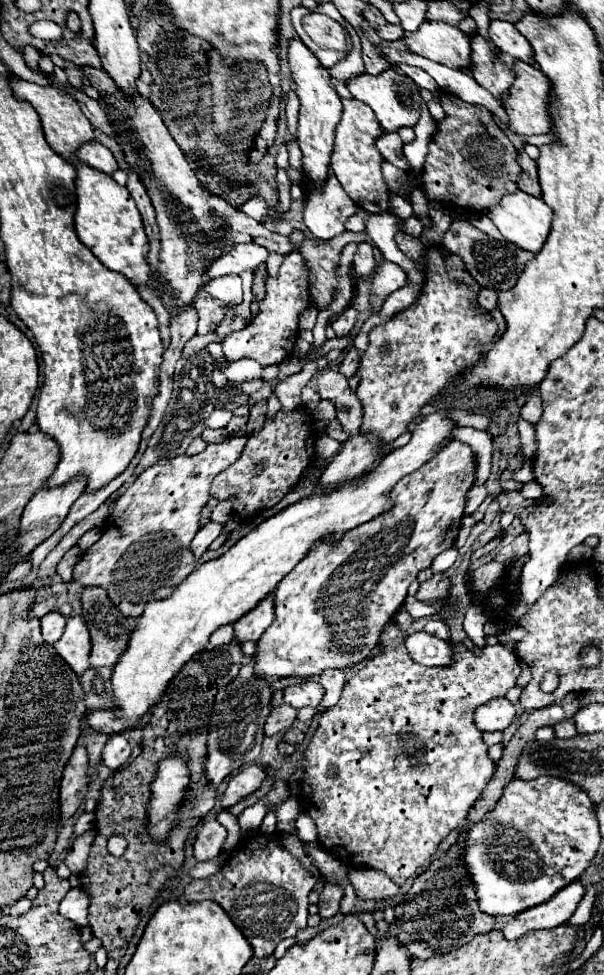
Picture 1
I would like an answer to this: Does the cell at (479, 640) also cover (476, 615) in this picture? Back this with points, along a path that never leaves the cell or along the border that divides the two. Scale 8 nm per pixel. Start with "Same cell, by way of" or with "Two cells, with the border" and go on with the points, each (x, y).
Same cell, by way of (472, 628)

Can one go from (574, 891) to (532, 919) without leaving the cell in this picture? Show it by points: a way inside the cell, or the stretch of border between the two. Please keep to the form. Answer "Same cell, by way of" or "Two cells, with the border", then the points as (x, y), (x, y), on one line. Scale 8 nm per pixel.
Same cell, by way of (556, 916)

